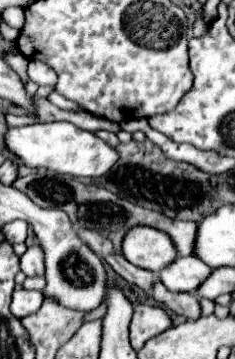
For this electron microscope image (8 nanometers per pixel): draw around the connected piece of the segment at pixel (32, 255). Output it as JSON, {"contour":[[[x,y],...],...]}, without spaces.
{"contour":[[[28,246],[28,250],[20,256],[20,270],[26,276],[42,276],[44,274],[44,254],[40,246]]]}

